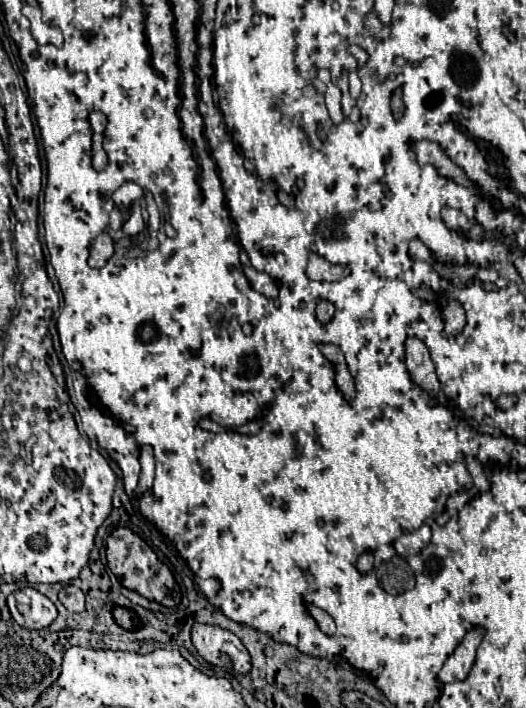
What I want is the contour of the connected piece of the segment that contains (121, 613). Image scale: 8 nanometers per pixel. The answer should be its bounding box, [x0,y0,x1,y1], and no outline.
[114,606,138,630]

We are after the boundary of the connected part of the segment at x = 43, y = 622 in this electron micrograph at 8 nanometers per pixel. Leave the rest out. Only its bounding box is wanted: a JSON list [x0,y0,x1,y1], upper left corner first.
[8,588,58,630]

